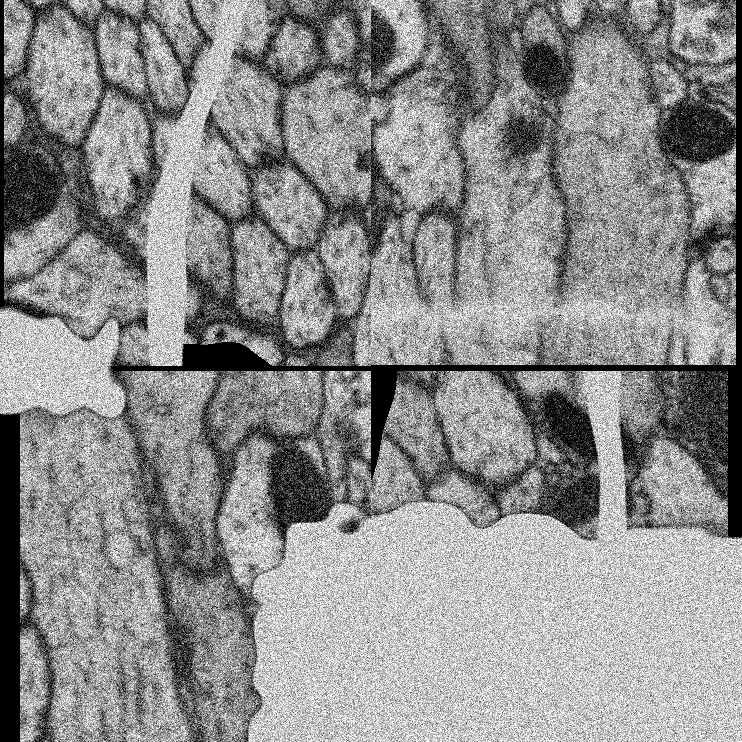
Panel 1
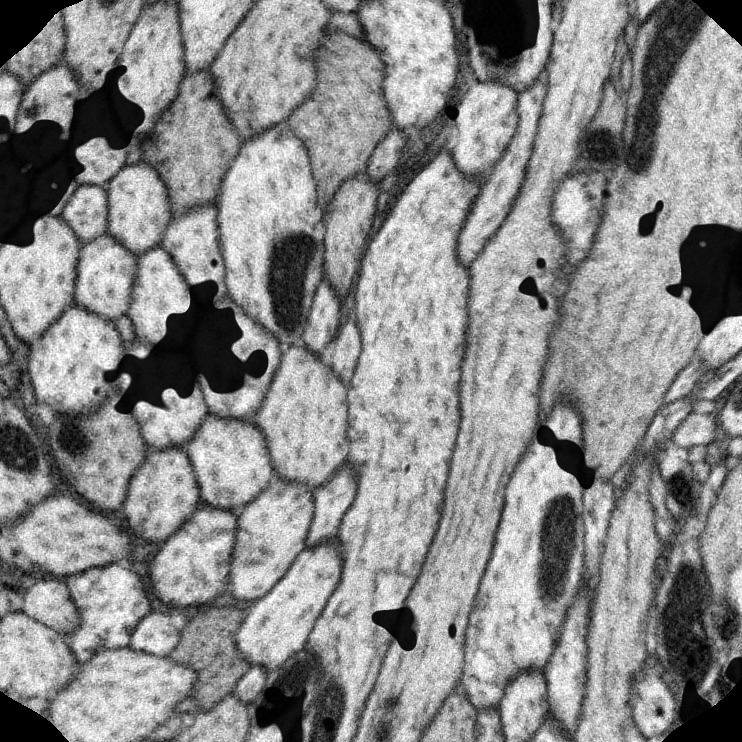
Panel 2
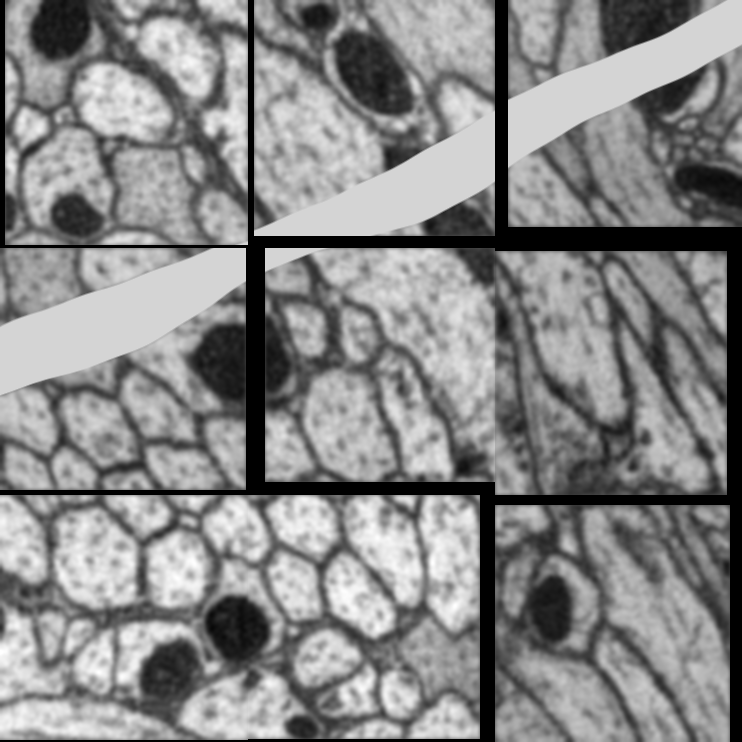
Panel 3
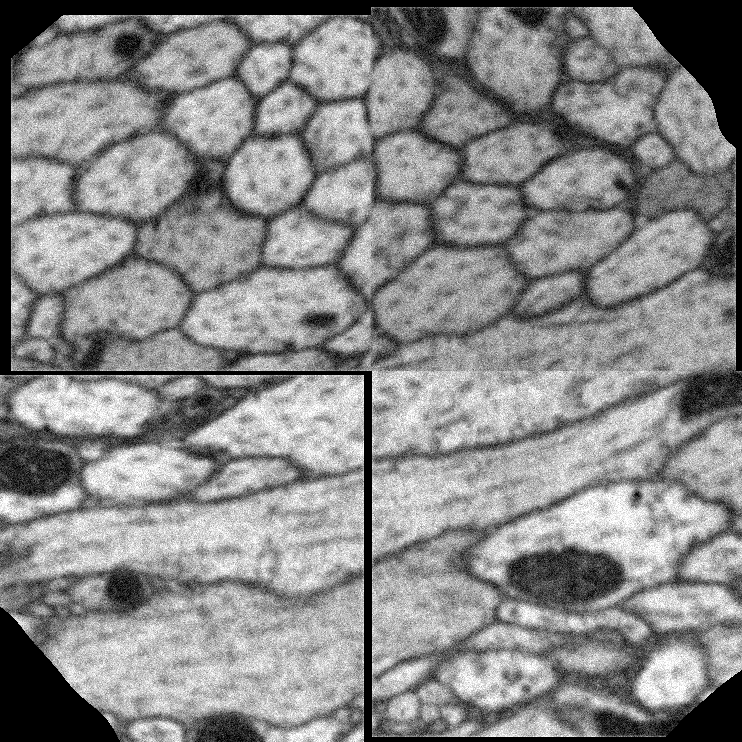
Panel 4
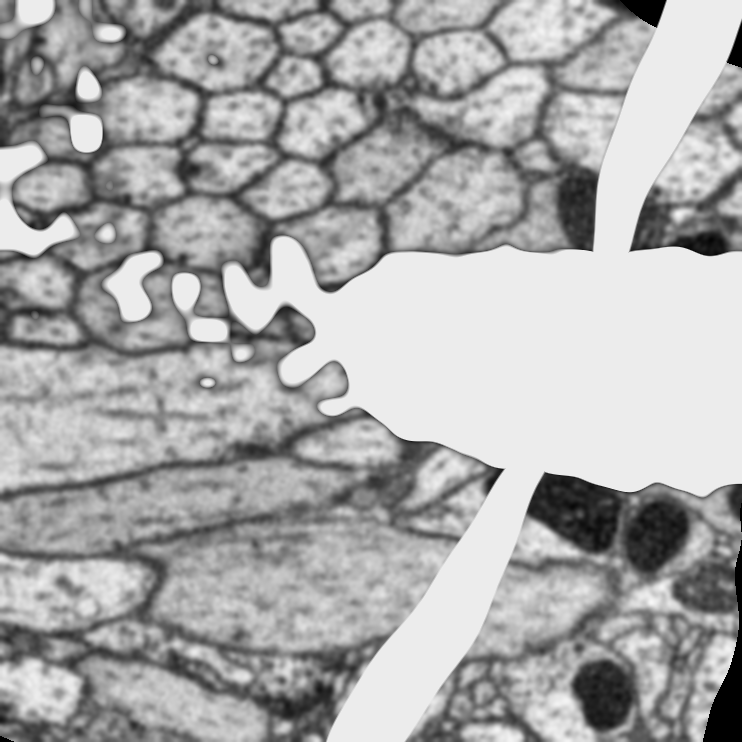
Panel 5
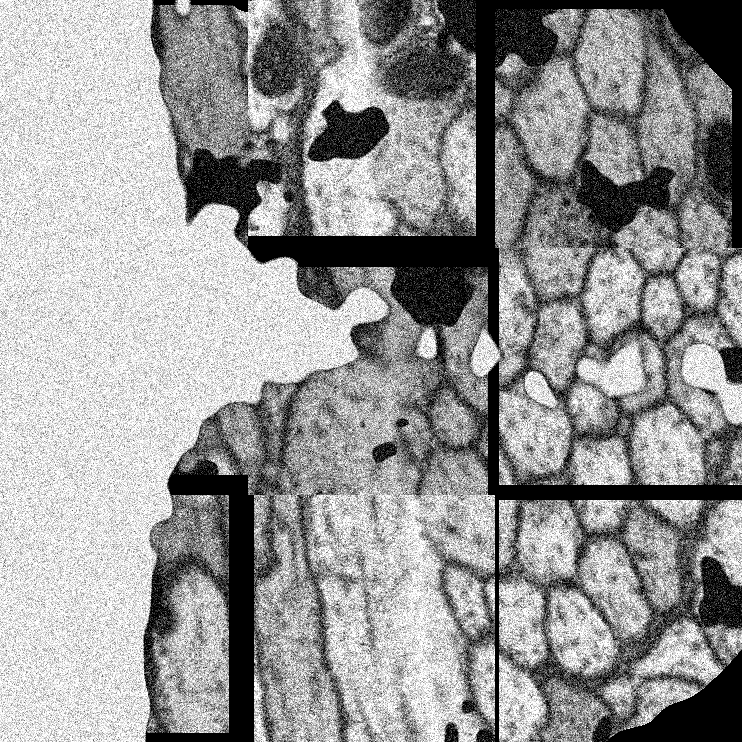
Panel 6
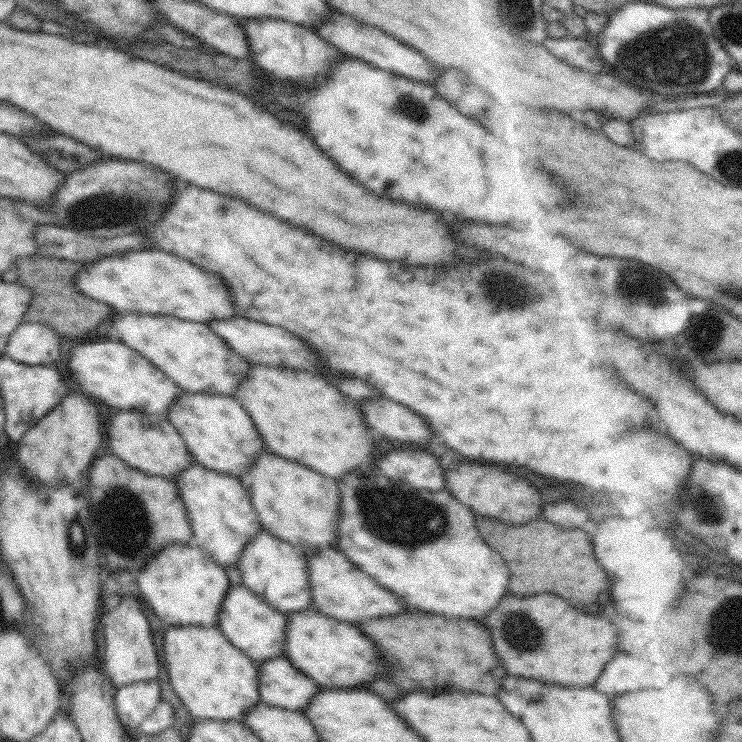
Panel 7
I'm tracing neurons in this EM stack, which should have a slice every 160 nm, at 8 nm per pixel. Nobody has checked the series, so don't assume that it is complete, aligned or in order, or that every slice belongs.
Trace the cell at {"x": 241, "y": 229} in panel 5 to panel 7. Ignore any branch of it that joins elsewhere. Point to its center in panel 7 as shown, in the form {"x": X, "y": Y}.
{"x": 297, "y": 505}

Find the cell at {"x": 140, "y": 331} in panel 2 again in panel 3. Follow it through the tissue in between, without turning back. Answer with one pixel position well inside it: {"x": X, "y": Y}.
{"x": 190, "y": 479}

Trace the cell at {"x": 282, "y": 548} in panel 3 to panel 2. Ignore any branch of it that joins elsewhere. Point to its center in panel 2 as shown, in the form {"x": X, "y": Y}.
{"x": 163, "y": 494}

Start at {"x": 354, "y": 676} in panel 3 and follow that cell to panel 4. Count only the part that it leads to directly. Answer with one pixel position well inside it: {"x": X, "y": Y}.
{"x": 611, "y": 113}

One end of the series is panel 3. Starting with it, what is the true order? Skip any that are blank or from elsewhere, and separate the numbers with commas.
3, 7, 2, 4, 1, 6, 5

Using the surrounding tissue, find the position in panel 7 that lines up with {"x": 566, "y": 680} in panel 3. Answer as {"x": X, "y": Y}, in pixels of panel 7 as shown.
{"x": 65, "y": 194}

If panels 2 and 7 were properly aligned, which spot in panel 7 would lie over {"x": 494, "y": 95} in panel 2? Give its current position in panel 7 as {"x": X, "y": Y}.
{"x": 650, "y": 458}

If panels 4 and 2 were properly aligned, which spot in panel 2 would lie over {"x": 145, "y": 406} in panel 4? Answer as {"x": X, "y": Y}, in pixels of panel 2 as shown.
{"x": 401, "y": 146}

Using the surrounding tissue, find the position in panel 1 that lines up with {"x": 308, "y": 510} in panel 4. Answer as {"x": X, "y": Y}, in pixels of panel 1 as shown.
{"x": 477, "y": 246}

